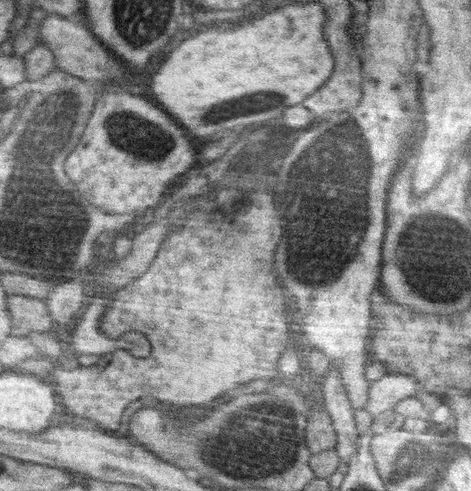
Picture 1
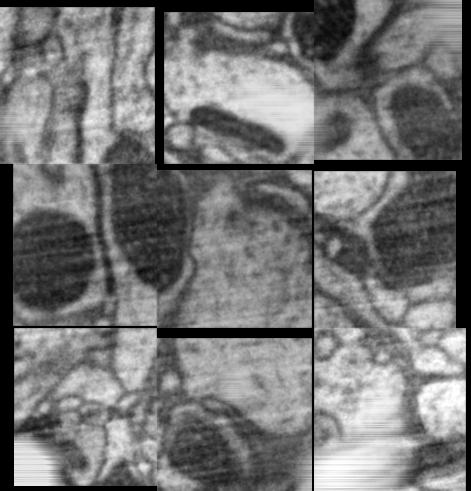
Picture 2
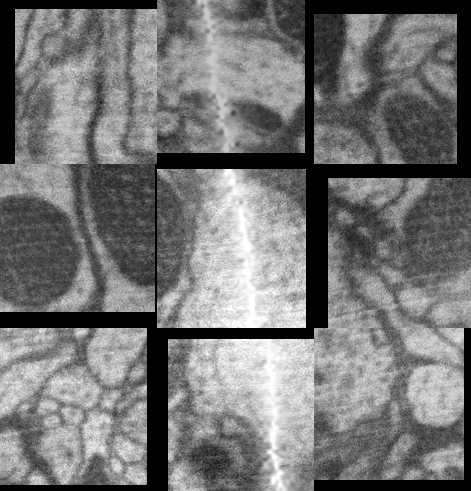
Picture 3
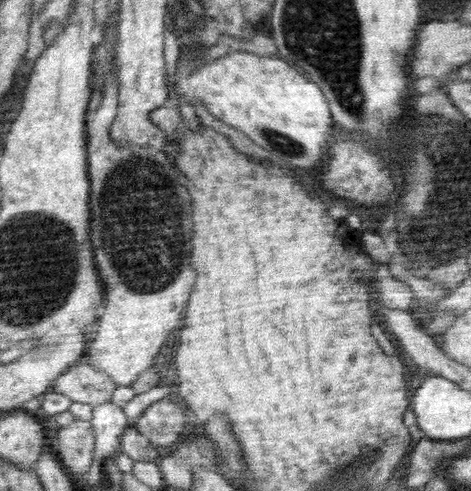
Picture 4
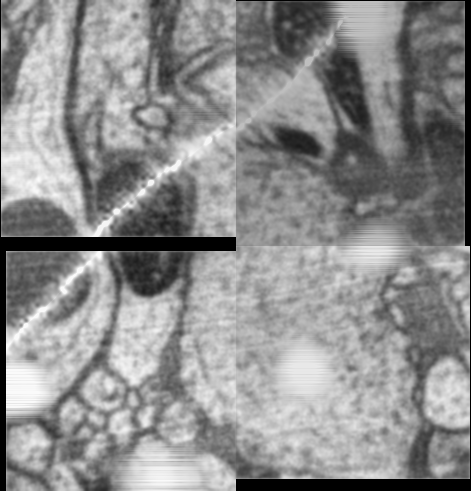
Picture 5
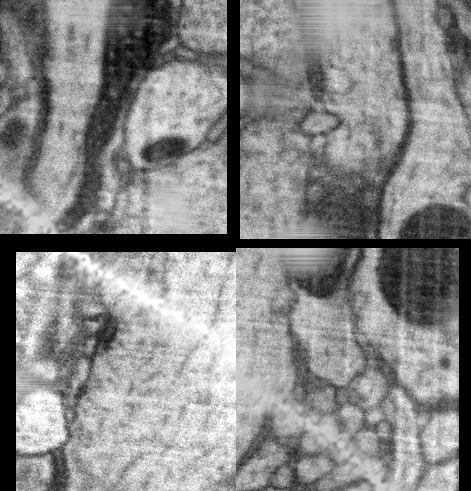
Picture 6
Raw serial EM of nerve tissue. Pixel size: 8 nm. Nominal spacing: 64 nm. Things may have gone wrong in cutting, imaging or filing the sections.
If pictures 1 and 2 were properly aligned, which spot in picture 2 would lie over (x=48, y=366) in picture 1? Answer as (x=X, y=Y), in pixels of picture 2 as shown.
(x=418, y=365)

